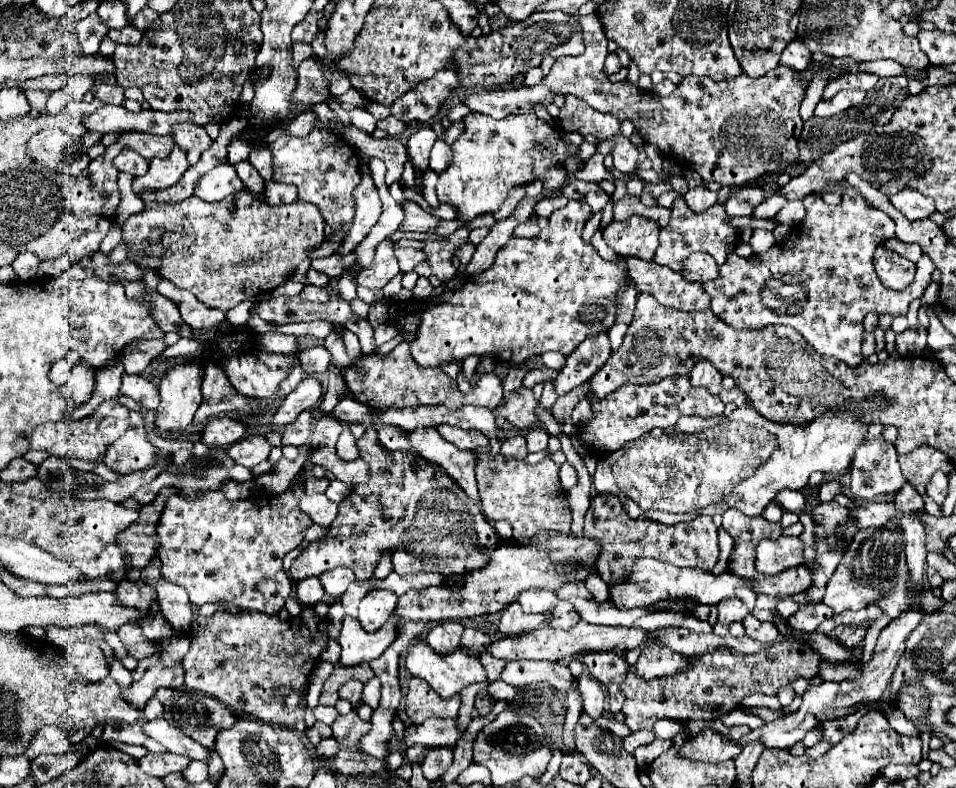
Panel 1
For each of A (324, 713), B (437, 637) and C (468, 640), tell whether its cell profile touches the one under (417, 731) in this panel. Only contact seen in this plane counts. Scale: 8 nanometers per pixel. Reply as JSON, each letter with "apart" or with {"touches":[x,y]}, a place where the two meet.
{"A":"apart","B":"apart","C":"apart"}

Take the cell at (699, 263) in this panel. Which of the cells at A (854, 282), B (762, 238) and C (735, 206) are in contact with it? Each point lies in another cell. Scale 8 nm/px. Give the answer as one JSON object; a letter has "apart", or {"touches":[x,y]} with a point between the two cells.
{"A":{"touches":[716,277]},"B":"apart","C":"apart"}

